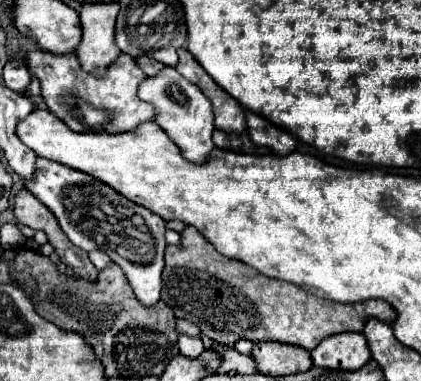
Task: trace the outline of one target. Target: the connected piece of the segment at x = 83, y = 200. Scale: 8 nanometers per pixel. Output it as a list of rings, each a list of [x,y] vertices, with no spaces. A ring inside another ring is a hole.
[[[38,157],[34,179],[26,179],[24,187],[44,203],[58,219],[68,239],[82,251],[100,249],[112,257],[116,265],[126,273],[138,301],[142,305],[154,305],[160,299],[164,251],[166,251],[166,223],[146,207],[134,205],[130,199],[114,191],[110,185],[74,171],[62,163]]]

